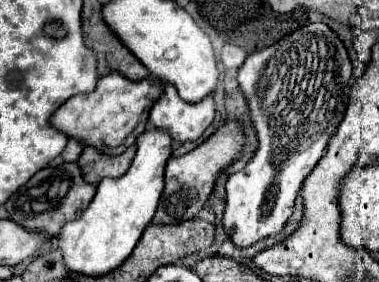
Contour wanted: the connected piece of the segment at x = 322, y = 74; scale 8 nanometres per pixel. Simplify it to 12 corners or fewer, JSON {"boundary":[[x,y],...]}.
{"boundary":[[311,22],[239,68],[257,150],[237,246],[281,232],[345,114],[349,52]]}

